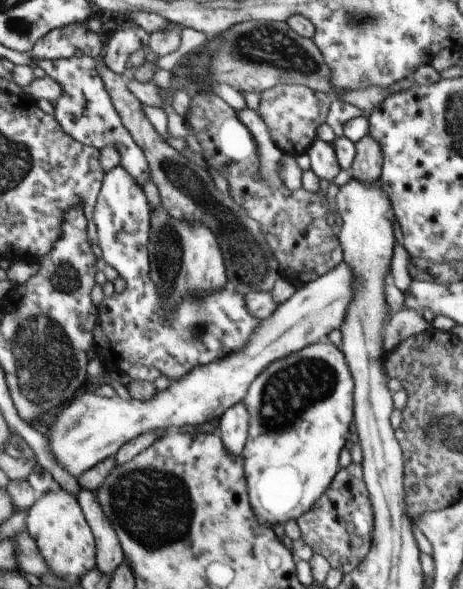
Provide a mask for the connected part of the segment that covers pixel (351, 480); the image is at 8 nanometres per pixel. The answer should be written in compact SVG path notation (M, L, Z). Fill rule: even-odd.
M352 462L347 468L339 469L313 508L309 508L296 522L301 531L301 539L315 554L326 558L332 568L348 573L355 570L369 552L374 532L373 514L362 464Z

